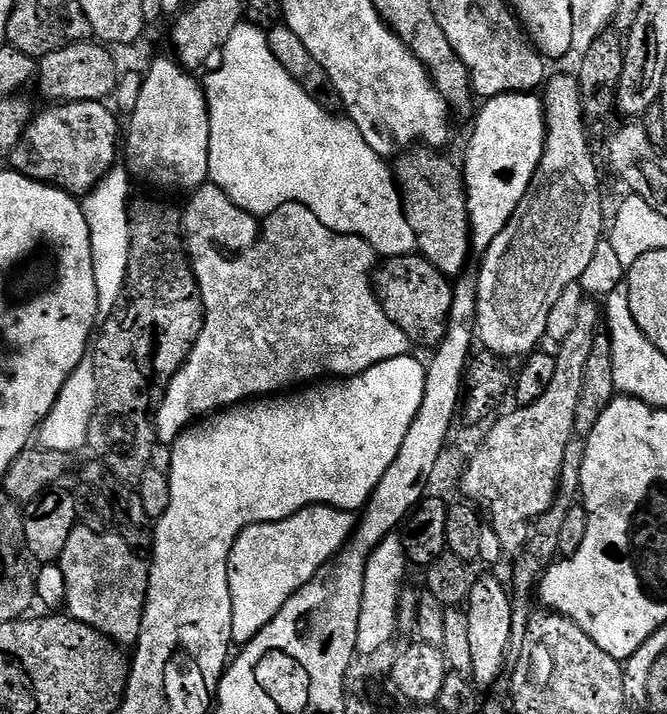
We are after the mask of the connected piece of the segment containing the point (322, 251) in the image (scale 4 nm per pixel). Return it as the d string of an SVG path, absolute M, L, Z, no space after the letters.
M206 182L201 188L195 189L191 196L192 201L189 202L188 209L183 209L182 212L184 243L188 250L188 261L192 263L192 273L196 276L200 287L200 297L204 303L204 329L187 360L175 369L176 377L169 382L168 393L165 394L164 401L161 404L159 401L155 409L156 438L161 445L175 444L177 438L186 430L191 429L192 425L201 418L207 418L233 406L239 406L253 398L268 398L273 394L295 389L297 386L308 386L313 382L323 381L325 378L357 376L382 362L409 355L413 351L414 346L408 341L406 334L402 334L402 330L398 330L398 326L394 326L394 322L386 318L386 310L382 310L374 287L374 273L378 267L378 257L376 251L365 240L350 234L338 234L322 226L322 222L318 222L318 218L314 218L314 214L301 204L287 204L274 210L269 216L261 218L251 216L249 212L244 212L238 206L234 206L234 202L230 202L230 198L226 198L224 191L214 182Z

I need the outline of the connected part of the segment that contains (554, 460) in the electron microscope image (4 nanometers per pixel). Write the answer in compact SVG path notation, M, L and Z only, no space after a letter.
M585 298L578 309L578 322L574 330L555 349L556 369L550 387L538 402L525 408L517 407L513 416L501 415L496 425L488 432L488 437L480 444L480 449L472 456L472 461L464 468L464 477L460 480L460 488L467 499L481 513L488 512L490 526L498 534L501 549L505 553L520 552L529 547L534 535L534 525L542 519L556 503L560 490L562 462L566 458L566 450L574 442L576 436L576 415L578 414L578 398L582 398L582 382L586 375L586 362L594 350L594 338L602 332L602 308Z

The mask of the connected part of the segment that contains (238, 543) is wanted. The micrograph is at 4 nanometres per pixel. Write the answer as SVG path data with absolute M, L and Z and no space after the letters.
M317 504L310 508L303 508L301 512L296 512L290 518L285 520L275 520L273 524L251 524L243 534L234 542L234 550L230 554L230 562L228 563L228 573L230 574L230 598L234 606L234 618L232 619L232 642L233 645L243 646L249 644L253 638L259 634L263 628L278 614L278 610L282 610L282 606L286 606L286 602L292 595L296 593L302 586L309 584L313 578L320 573L321 568L344 547L352 538L353 531L356 527L357 517L351 512L346 512L342 508L329 508L327 504Z

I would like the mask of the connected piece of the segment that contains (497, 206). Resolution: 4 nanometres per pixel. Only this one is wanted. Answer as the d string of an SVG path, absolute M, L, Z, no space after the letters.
M512 92L509 96L493 96L483 101L484 109L477 111L476 125L472 128L472 137L468 140L468 153L464 156L462 171L464 188L468 192L468 217L472 227L472 247L483 254L502 234L502 230L510 222L514 210L522 202L538 166L542 162L544 143L546 142L546 122L544 121L544 102L539 95Z

